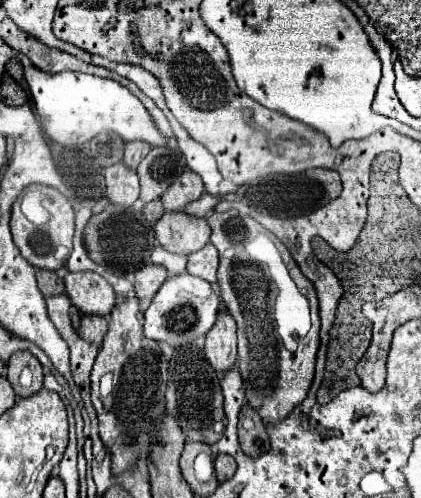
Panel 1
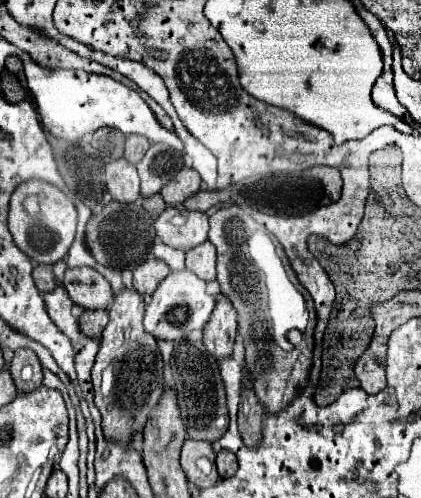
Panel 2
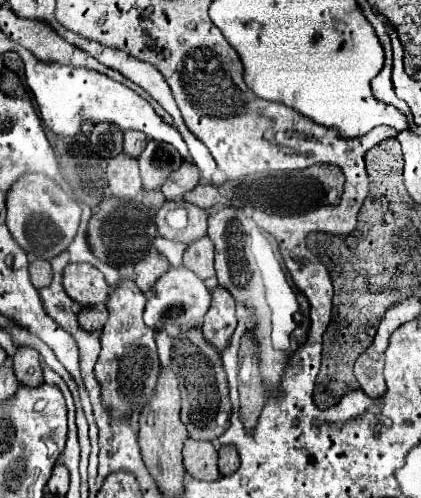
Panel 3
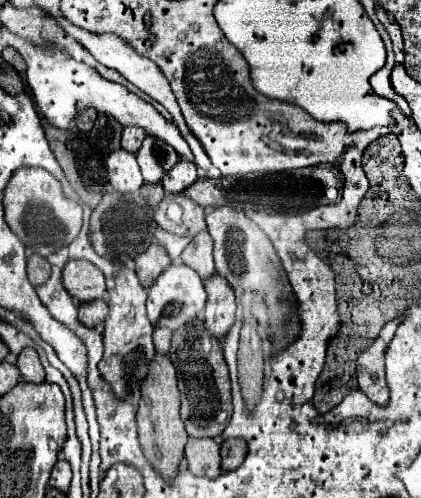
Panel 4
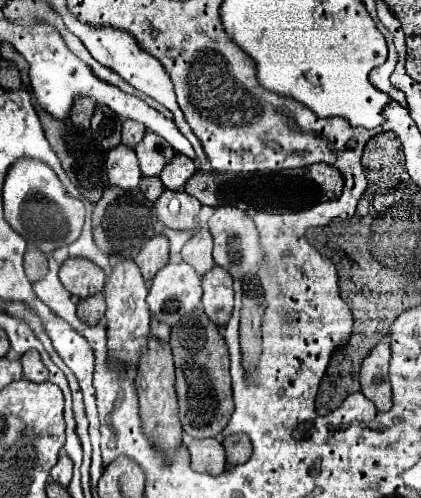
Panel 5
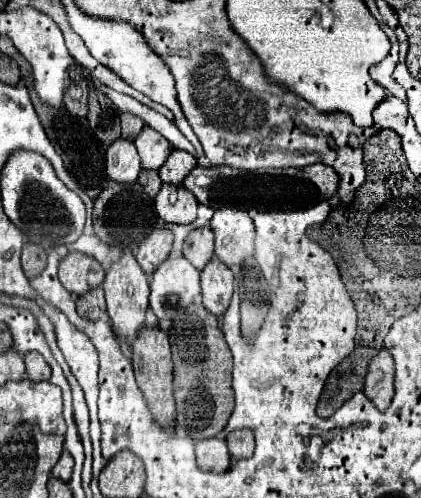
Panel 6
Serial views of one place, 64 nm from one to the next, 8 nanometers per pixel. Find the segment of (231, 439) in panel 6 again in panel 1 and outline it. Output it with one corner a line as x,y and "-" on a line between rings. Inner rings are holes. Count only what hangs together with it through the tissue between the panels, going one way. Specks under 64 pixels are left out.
218,454
216,456
216,462
214,462
214,470
216,470
216,478
218,482
224,482
224,480
230,480
236,472
236,460
228,454

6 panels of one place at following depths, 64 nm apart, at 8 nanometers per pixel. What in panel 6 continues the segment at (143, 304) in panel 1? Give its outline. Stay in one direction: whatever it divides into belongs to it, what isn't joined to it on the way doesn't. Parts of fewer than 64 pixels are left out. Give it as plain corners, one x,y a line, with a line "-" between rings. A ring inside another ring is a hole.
162,228
162,230
154,230
142,244
138,250
138,264
140,268
150,276
170,254
172,248
172,234

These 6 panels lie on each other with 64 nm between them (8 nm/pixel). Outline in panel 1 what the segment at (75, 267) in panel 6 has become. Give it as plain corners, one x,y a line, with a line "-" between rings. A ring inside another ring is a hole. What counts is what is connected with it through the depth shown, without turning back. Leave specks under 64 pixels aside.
76,272
76,274
66,274
64,278
66,284
66,294
84,316
96,314
108,318
114,304
116,304
116,294
112,286
94,272

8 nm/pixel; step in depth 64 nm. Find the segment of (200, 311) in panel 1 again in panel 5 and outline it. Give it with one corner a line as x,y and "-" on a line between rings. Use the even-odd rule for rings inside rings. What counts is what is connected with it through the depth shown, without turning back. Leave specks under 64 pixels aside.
166,264
152,280
150,284
150,294
148,294
148,306
150,306
150,314
154,320
164,322
168,326
174,326
180,322
182,316
190,314
192,310
196,310
200,306
202,300
202,286
200,286
200,276
196,274
196,270
186,264

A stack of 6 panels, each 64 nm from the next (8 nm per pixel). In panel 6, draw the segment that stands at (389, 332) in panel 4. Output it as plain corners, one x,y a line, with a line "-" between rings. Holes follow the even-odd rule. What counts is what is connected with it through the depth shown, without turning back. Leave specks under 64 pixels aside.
382,348
368,364
364,378
364,394
384,412
394,396
394,364
386,364
386,348

